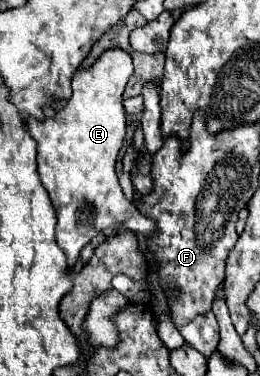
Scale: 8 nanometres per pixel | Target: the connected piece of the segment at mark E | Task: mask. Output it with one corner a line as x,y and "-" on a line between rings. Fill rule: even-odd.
107,50
95,66
73,76
73,96
51,120
27,120
27,130
37,142
37,172
49,200
57,212
57,244
67,256
67,270
73,270
79,252
101,230
123,226
135,234
149,236
155,222
145,218
137,206
125,198
115,174
117,154
125,138
123,90
133,74
133,62
123,50

